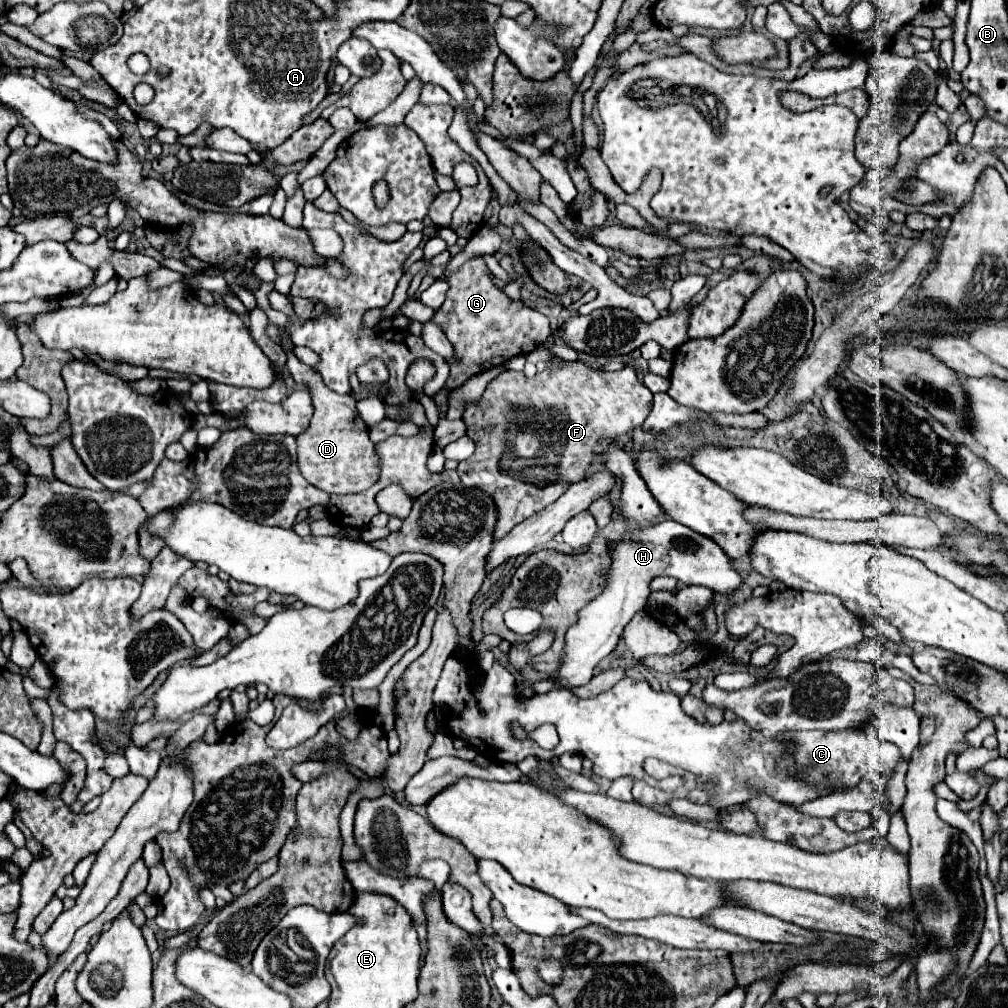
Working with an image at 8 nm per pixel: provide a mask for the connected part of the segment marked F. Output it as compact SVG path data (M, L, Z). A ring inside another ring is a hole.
M573 360L563 362L559 368L547 368L533 378L513 370L499 374L487 386L479 402L469 402L463 408L463 422L467 426L467 436L475 442L475 454L457 466L457 474L465 486L477 486L497 502L499 522L495 526L495 542L507 536L509 530L525 518L555 502L571 482L583 480L587 466L591 466L595 458L593 446L597 440L603 436L617 440L621 434L641 426L651 406L651 390L629 366L619 372L601 372L585 362Z

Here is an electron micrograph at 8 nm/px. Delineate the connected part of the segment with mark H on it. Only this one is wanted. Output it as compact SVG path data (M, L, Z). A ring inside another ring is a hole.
M665 520L639 530L639 536L623 536L611 548L611 566L605 572L607 582L603 594L581 608L577 624L567 630L565 648L559 658L559 668L553 672L553 680L557 680L563 688L583 686L591 680L593 668L601 658L615 650L625 626L631 622L635 612L645 608L645 602L651 594L649 582L655 576L673 576L683 584L709 586L713 592L723 596L733 594L741 586L741 576L731 566L727 554L711 538L703 538L683 524Z

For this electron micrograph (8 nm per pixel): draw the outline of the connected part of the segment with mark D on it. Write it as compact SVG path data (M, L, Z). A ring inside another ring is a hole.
M291 350L287 352L287 370L295 382L309 386L315 406L309 428L303 434L297 434L297 464L305 480L329 494L359 494L371 488L379 480L381 464L375 444L369 440L369 428L355 408L355 400L349 394L341 396L331 392L321 376L313 372L311 366L299 362Z

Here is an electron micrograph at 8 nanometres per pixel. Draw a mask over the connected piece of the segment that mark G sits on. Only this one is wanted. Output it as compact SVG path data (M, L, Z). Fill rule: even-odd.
M481 256L461 264L459 270L447 276L447 284L447 298L431 320L447 334L459 360L457 364L451 362L449 382L445 384L449 392L463 386L475 374L481 374L493 366L501 366L515 356L529 354L537 348L537 344L545 344L549 334L553 334L547 318L541 312L511 300L491 282L489 268Z

